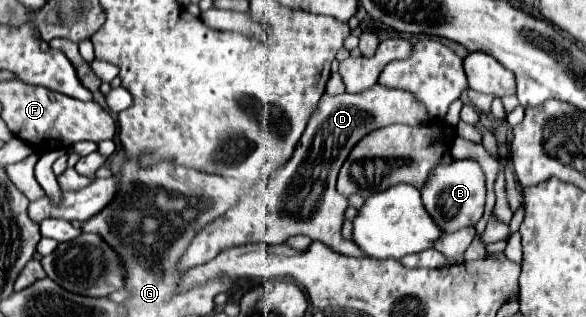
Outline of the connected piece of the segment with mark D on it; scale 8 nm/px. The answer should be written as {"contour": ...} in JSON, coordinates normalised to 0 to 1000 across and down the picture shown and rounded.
{"contour":[[[640,265],[626,290],[613,297],[585,297],[585,303],[558,303],[541,328],[541,347],[527,372],[527,391],[503,467],[497,505],[469,543],[462,587],[435,625],[435,644],[425,650],[422,612],[391,656],[381,681],[363,694],[357,719],[346,719],[340,744],[319,782],[319,808],[312,808],[312,845],[343,839],[363,820],[381,782],[411,776],[425,763],[452,763],[452,770],[483,770],[493,744],[527,744],[558,770],[565,789],[589,808],[619,808],[613,782],[599,757],[582,751],[585,669],[592,656],[592,625],[572,599],[575,549],[592,505],[602,461],[623,435],[630,416],[667,397],[667,391],[725,391],[732,385],[732,360],[725,328],[718,328],[701,290],[657,278]]]}

